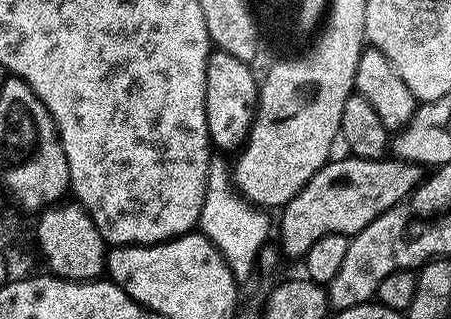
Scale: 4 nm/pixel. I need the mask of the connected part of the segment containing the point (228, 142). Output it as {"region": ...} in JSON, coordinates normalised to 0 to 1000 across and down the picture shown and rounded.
{"region":[[[475,157],[459,191],[459,254],[455,257],[455,339],[459,342],[459,404],[466,451],[483,476],[517,480],[541,451],[561,386],[561,354],[570,345],[572,238],[561,238],[563,213],[550,197],[512,179],[512,166]]]}

